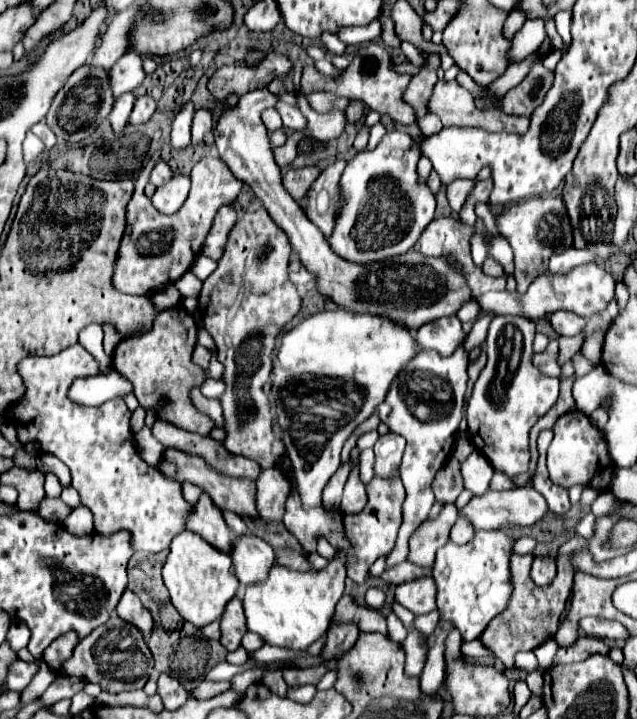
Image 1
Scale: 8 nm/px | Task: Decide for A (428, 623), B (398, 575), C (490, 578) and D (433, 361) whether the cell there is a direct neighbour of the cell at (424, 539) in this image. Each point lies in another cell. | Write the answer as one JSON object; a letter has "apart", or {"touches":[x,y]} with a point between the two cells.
{"A":"apart","B":{"touches":[417,565]},"C":{"touches":[435,553]},"D":{"touches":[410,537]}}

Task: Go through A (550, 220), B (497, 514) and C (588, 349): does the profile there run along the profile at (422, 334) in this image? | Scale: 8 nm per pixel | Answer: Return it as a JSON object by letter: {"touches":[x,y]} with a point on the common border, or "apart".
{"A":"apart","B":"apart","C":"apart"}

